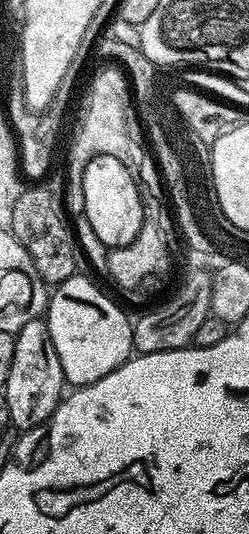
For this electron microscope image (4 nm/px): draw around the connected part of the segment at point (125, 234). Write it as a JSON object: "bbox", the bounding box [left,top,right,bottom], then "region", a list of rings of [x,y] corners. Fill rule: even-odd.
{"bbox":[84,154,145,250],"region":[[[101,154],[95,156],[87,166],[85,166],[84,178],[84,214],[85,218],[89,218],[89,226],[93,230],[93,234],[97,234],[101,242],[104,243],[109,250],[120,248],[121,246],[129,246],[129,242],[133,242],[143,225],[143,214],[145,211],[145,200],[141,195],[140,181],[133,178],[133,174],[129,174],[129,170],[125,170],[125,166],[121,166],[121,162],[117,162],[117,158],[109,158],[109,154]]]}

